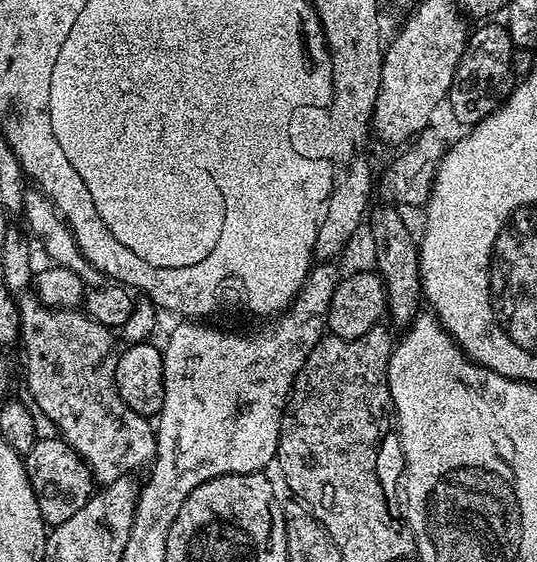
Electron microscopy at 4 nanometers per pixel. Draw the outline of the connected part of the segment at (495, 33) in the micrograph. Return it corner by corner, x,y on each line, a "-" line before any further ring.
487,20
470,31
467,46
460,62
456,66
452,86
447,94
446,105
451,105
451,114
463,125
463,128
476,126
485,120
498,106
506,102
517,85
517,79
511,67
511,37
506,25

